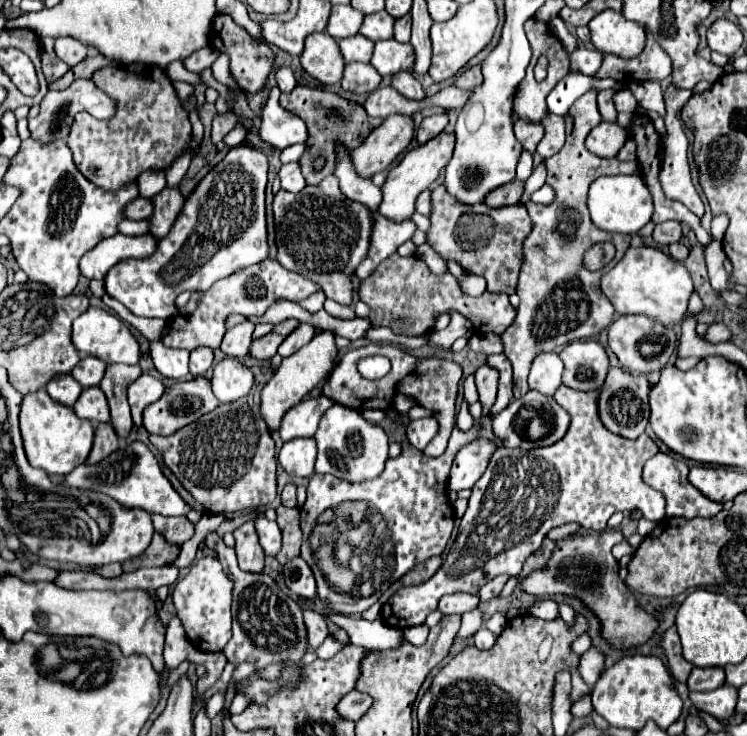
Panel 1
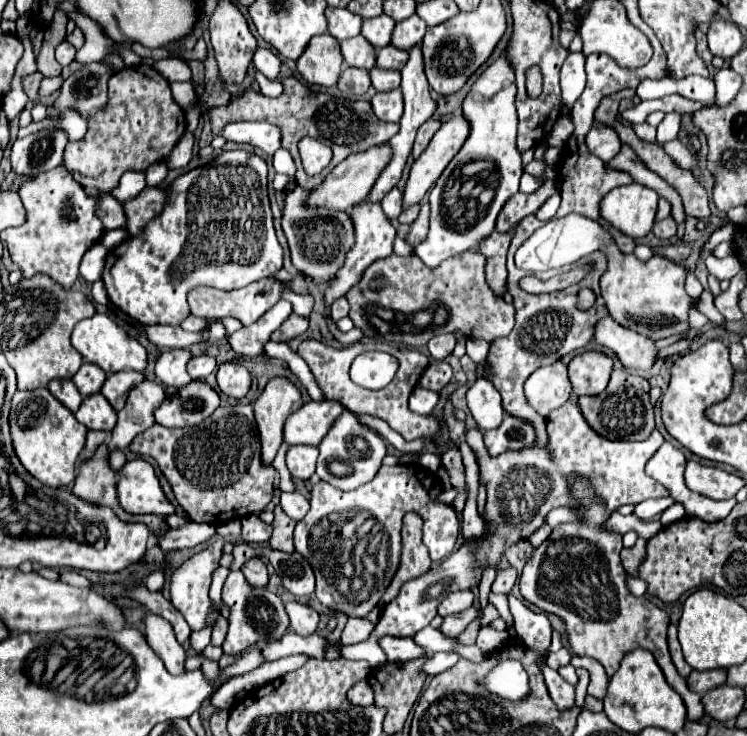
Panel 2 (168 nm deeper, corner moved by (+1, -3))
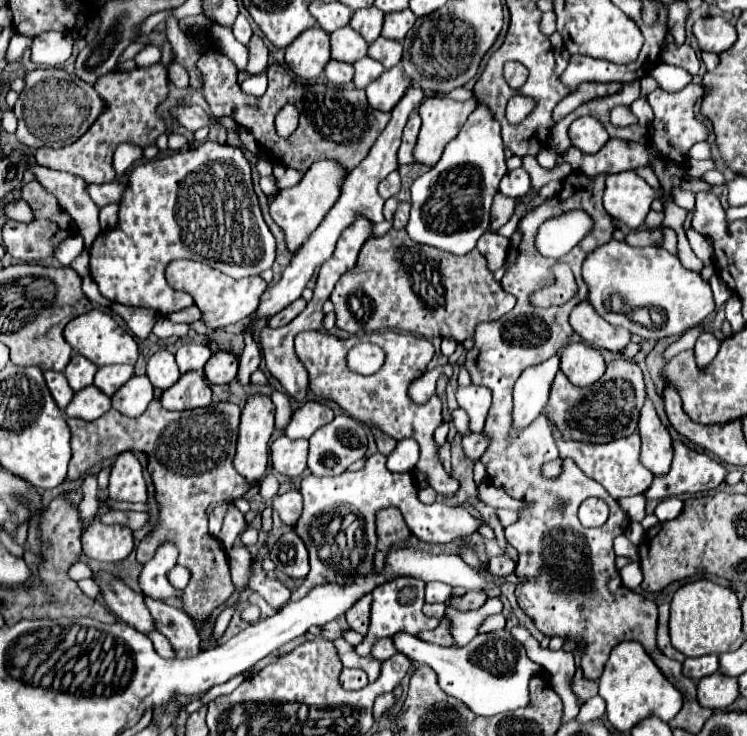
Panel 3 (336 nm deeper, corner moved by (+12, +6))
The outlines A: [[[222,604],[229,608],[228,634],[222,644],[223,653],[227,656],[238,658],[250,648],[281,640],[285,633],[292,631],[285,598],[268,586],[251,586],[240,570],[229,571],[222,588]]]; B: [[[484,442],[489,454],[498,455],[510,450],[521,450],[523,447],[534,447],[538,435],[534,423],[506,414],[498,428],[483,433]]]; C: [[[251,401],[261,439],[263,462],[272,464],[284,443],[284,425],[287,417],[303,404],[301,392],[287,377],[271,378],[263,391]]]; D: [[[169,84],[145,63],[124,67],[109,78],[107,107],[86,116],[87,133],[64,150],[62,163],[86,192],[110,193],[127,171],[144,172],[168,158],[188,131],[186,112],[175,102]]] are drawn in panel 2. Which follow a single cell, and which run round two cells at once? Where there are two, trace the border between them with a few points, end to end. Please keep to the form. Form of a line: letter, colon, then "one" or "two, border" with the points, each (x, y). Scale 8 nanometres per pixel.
A: one
B: one
C: one
D: one

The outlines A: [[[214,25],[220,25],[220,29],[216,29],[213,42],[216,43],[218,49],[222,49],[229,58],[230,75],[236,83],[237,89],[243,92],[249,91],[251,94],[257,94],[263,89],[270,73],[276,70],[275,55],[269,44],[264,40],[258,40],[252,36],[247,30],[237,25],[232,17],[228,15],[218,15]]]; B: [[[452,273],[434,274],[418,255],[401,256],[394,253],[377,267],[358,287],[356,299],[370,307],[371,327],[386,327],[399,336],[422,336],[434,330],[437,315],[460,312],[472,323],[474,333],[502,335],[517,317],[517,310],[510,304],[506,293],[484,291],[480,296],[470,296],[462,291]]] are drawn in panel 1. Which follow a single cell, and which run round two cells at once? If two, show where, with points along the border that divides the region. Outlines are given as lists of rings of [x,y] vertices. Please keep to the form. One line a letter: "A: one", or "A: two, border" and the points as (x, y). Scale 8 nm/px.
A: one
B: one

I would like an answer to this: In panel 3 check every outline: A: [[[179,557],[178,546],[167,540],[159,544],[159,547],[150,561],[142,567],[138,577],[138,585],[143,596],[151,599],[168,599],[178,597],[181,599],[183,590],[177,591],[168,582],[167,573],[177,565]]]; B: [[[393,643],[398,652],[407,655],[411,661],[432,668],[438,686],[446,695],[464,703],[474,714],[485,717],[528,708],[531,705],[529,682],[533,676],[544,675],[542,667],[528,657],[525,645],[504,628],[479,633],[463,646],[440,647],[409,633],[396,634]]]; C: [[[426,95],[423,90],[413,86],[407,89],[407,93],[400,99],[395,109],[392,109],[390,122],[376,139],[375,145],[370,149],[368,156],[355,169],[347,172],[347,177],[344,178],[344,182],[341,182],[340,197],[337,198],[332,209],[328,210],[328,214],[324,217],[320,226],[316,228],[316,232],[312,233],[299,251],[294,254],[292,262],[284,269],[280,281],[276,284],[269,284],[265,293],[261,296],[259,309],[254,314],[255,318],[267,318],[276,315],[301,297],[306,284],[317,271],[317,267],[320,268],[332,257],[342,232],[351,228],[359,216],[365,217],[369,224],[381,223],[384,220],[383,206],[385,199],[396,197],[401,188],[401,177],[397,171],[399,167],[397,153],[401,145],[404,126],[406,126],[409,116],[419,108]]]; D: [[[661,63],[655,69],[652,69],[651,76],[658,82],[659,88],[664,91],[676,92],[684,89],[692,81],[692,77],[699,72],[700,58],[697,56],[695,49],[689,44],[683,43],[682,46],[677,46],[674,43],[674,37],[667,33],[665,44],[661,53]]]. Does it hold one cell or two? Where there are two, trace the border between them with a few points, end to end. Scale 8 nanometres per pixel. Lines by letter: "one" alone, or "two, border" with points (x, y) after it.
A: one
B: one
C: two, border (396, 170), (394, 169), (376, 188), (378, 194), (384, 200)
D: two, border (662, 61), (679, 66), (687, 70), (692, 76)

